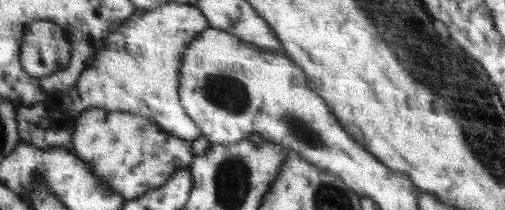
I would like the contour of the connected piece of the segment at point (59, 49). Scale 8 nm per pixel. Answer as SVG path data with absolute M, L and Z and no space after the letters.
M33 21L22 36L20 63L30 77L40 79L62 69L70 61L70 43L56 23Z

